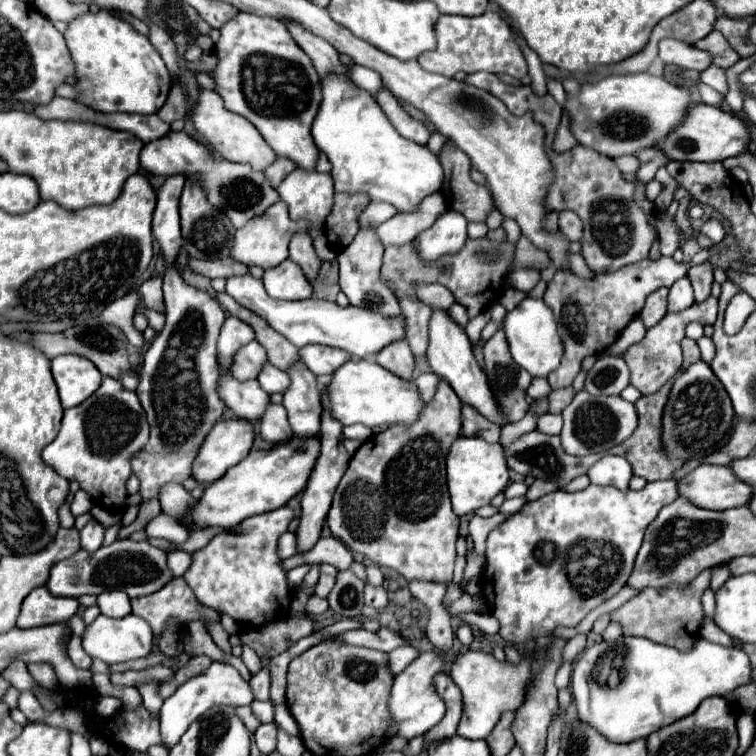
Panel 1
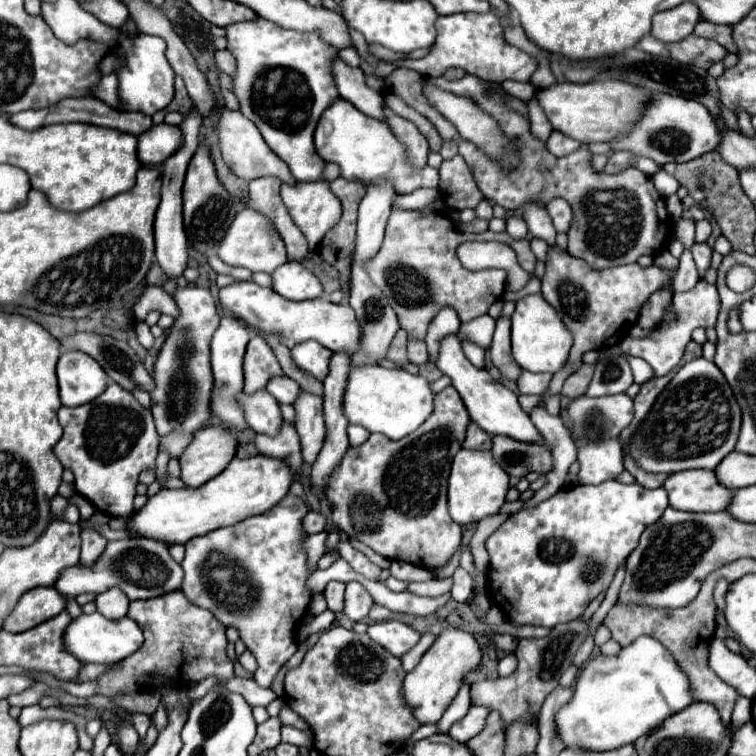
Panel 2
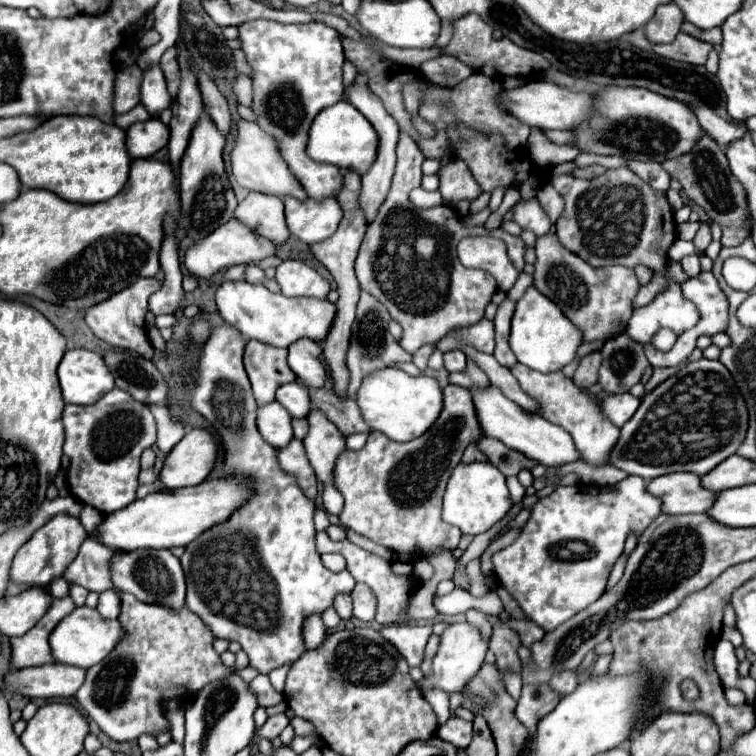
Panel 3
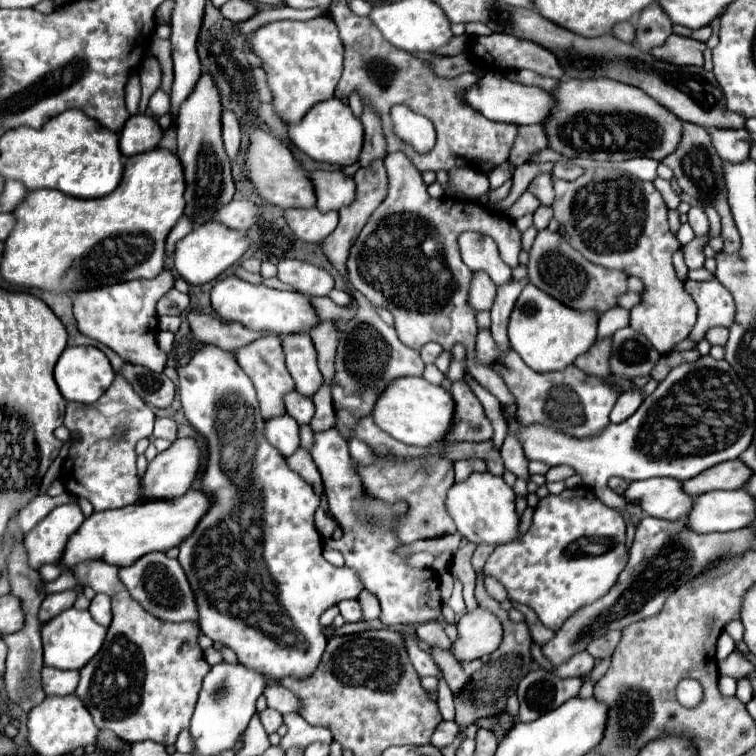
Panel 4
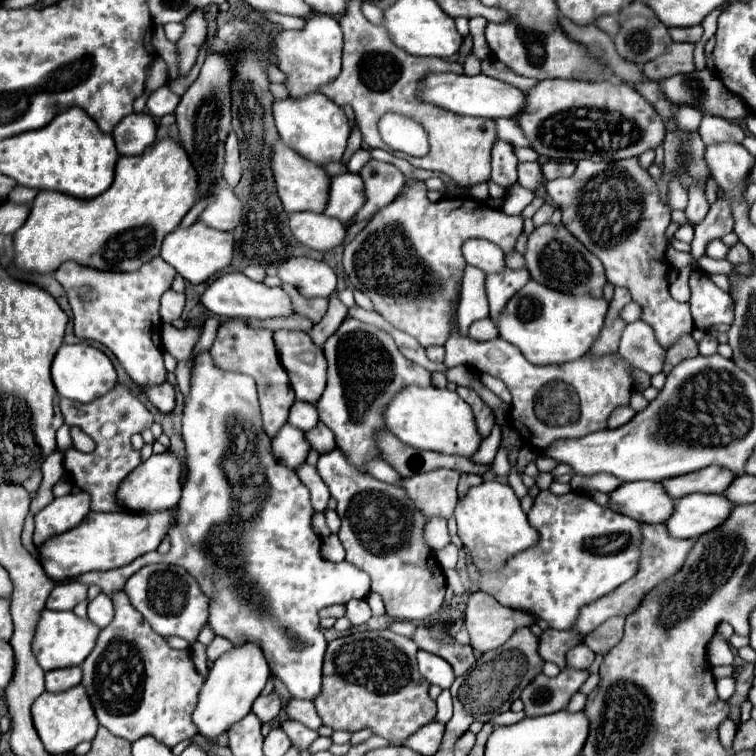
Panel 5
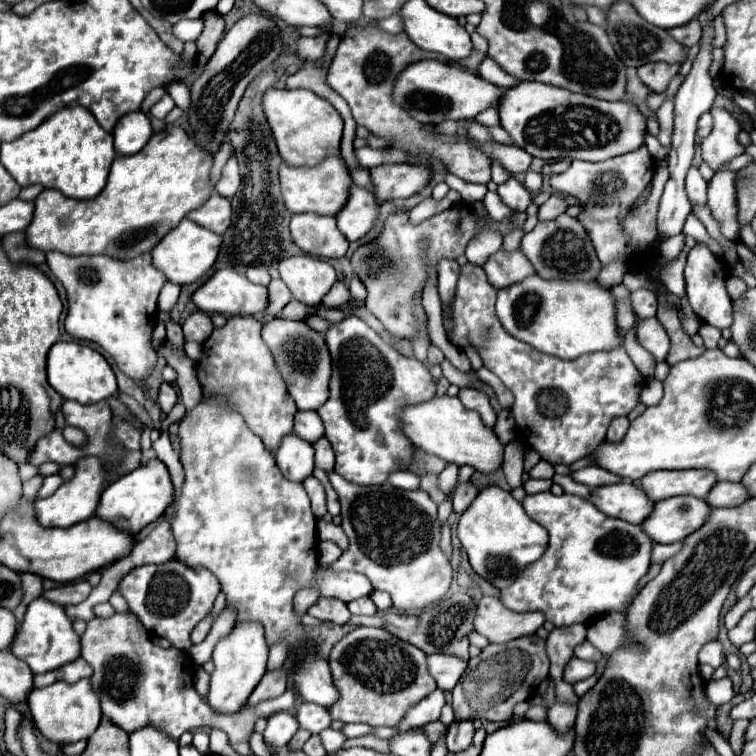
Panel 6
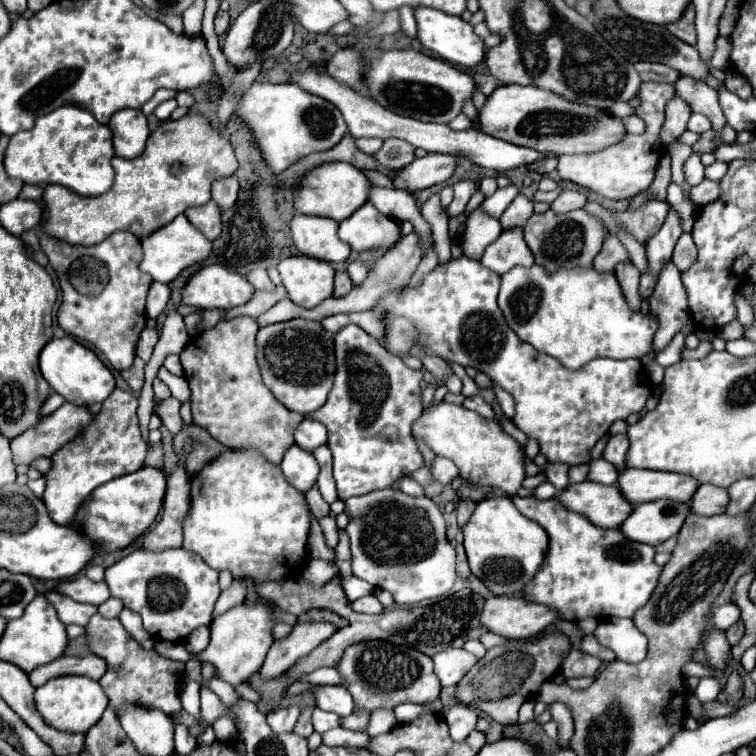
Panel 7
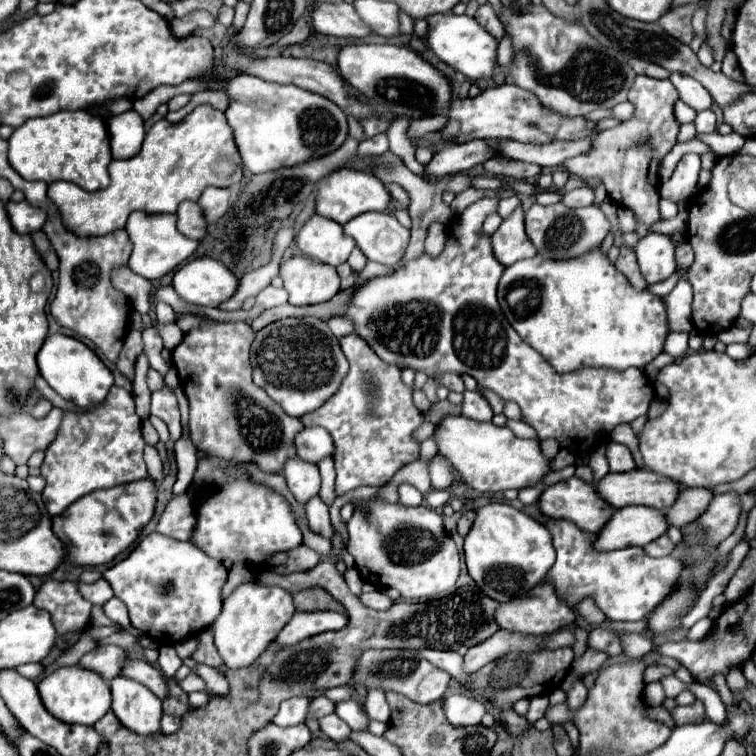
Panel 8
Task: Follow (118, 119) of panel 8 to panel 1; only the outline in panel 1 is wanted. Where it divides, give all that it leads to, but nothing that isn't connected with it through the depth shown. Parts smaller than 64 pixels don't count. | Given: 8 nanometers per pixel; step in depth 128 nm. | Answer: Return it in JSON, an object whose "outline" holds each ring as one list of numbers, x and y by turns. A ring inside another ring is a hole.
{"outline":[[170,132,166,134,166,138,146,144,140,154,140,164,152,176,168,178,174,174,182,174,186,180,194,180,206,192,208,202,222,210,234,228,240,228,250,222,250,218,264,214,268,206,280,200,276,188,272,188,268,178,264,178,264,172,256,172,252,170,252,166,214,158,214,154,206,146,190,138,186,132]]}

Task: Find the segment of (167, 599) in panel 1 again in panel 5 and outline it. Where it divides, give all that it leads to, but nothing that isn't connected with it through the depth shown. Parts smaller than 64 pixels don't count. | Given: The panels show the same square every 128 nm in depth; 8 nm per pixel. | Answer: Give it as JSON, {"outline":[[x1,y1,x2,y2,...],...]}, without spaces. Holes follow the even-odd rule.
{"outline":[[124,590,112,592,112,602,116,610,114,620,100,632,96,648,82,662,84,678,80,684,92,702,100,726,108,728,114,736,130,742,152,736,172,748,198,732,190,716,204,676,196,670,190,650,170,648,136,612]]}

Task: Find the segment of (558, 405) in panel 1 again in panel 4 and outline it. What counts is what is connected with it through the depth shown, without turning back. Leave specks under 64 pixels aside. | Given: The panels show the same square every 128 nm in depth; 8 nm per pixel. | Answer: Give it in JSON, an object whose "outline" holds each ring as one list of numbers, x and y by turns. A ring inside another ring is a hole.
{"outline":[[610,338,596,342,596,344,592,344,592,348,588,352,584,352,580,358,576,358,574,366,580,368,588,376,606,378,606,376,610,376,610,366,608,366,610,348,612,348]]}

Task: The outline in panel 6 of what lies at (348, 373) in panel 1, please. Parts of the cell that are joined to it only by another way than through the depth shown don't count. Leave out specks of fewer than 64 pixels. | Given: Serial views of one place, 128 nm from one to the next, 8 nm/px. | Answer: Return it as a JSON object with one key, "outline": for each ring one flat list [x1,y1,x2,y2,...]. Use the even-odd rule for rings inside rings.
{"outline":[[434,396,432,400,420,404,408,404,406,410,398,416,402,432,410,442,428,454,434,454,446,462,464,466,470,464,478,472,494,472,504,462,504,446,496,438,496,432,482,424,480,416,474,410,462,406,458,398,452,396]]}

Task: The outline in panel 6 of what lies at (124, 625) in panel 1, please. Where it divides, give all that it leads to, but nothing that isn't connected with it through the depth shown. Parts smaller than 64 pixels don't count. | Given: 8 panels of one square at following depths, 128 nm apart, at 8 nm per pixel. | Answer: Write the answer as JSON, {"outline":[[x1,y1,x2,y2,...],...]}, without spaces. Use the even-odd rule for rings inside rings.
{"outline":[[40,596,28,606,28,612,24,616,24,622,18,626,10,652,16,658,22,658,34,670,34,674,40,674,74,662,80,656,80,636,74,632,72,620,66,616,64,608]]}

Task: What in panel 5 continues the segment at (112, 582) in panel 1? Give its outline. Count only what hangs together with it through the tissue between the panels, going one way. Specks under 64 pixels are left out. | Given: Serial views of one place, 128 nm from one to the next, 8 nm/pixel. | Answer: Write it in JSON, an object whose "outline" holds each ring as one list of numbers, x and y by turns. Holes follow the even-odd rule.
{"outline":[[148,564,128,578,124,592,160,636,178,636,194,644,208,620,208,596,202,594,198,582,180,566]]}

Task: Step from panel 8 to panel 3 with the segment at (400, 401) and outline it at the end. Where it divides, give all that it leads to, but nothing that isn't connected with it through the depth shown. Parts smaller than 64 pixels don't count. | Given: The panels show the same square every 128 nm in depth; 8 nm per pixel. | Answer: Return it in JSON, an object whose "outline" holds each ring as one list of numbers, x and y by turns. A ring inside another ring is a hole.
{"outline":[[362,290,360,294,360,302,358,302,358,310,356,310,356,320,352,326,352,340,350,340,350,350,348,350,348,370,350,370,350,386,348,386,348,396,354,400,358,386,362,384,364,376,368,376,374,370,382,370,388,368,396,362,412,362,412,356,402,350,398,346,398,342,392,338,392,334,388,332,388,322,390,322,390,314,388,310,376,302,376,298,372,298,372,294,368,294,366,290]]}

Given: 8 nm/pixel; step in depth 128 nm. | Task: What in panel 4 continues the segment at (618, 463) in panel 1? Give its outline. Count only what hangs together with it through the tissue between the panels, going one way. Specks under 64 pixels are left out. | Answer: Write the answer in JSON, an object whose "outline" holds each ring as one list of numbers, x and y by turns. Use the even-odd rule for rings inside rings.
{"outline":[[479,329,476,336,476,350,478,360,484,364,492,364,502,378,506,380,510,392,516,396,516,414,522,424,546,424,552,428,558,428,574,438,594,438,610,424,610,412,612,406,618,400,618,392,612,390,610,384,596,376,582,374,576,366,568,366,560,372,534,372,528,368,522,358,516,352,500,354,489,329]]}

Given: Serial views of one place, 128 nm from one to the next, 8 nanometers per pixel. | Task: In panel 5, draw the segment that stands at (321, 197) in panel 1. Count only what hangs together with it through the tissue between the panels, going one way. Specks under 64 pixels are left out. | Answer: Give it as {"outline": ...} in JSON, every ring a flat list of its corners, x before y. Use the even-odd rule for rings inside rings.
{"outline":[[296,212,290,216,290,230,294,238,314,250,336,248,344,236,346,228,336,218,316,212]]}

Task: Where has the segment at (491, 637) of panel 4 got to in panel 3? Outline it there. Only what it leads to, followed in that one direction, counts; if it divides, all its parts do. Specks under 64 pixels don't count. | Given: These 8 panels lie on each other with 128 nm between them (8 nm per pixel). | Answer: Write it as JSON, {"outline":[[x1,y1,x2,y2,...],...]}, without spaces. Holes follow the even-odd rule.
{"outline":[[468,622,450,624,440,636,440,646,436,656,432,658,430,674,424,676,420,682,416,682,416,686,420,688,420,692,428,688,440,688,444,692,460,692,470,682,470,678,476,676,476,672,480,670,486,650,488,650,488,640,484,640,472,624]]}

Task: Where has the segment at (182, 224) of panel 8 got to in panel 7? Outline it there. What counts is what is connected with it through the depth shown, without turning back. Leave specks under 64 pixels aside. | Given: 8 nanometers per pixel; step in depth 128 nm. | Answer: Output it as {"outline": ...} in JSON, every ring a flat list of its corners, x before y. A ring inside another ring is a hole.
{"outline":[[210,200,204,206,188,208,186,218,200,230,208,240,216,240,222,232,222,220,220,220,220,208,216,208,216,202]]}

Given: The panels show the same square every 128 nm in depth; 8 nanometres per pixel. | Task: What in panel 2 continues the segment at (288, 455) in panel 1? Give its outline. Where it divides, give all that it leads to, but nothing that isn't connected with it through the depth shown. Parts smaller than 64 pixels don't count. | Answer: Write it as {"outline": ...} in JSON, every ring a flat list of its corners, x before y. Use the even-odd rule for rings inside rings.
{"outline":[[264,454,234,458,224,472,220,472,216,478,202,484,200,488,160,490,146,502,140,512,130,516,128,530,138,536,146,536,166,544,186,544,190,538,268,512,268,508,272,508,288,494,294,480,296,474,288,470,288,464,276,462,276,458,264,458]]}

